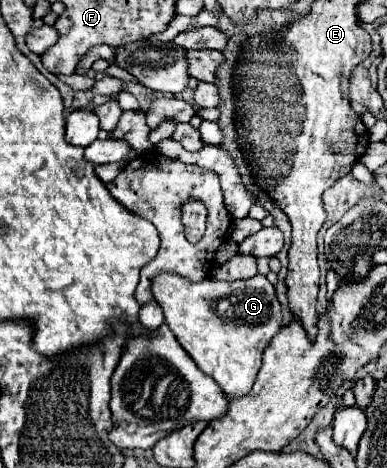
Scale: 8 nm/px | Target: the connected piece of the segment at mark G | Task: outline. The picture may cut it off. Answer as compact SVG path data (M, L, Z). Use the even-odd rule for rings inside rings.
M159 273L153 279L151 293L163 307L165 323L197 367L213 377L229 399L247 395L255 383L265 347L279 333L281 305L267 277L255 275L249 281L233 283L213 279L193 283L177 273Z

